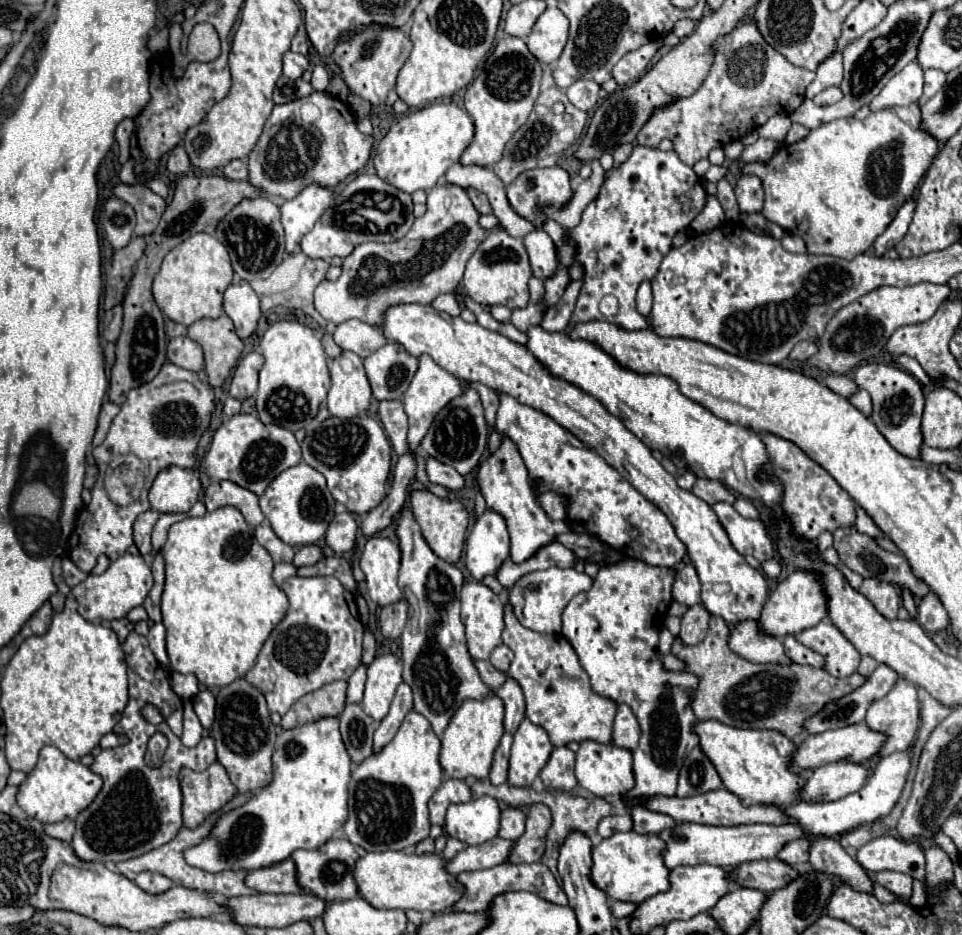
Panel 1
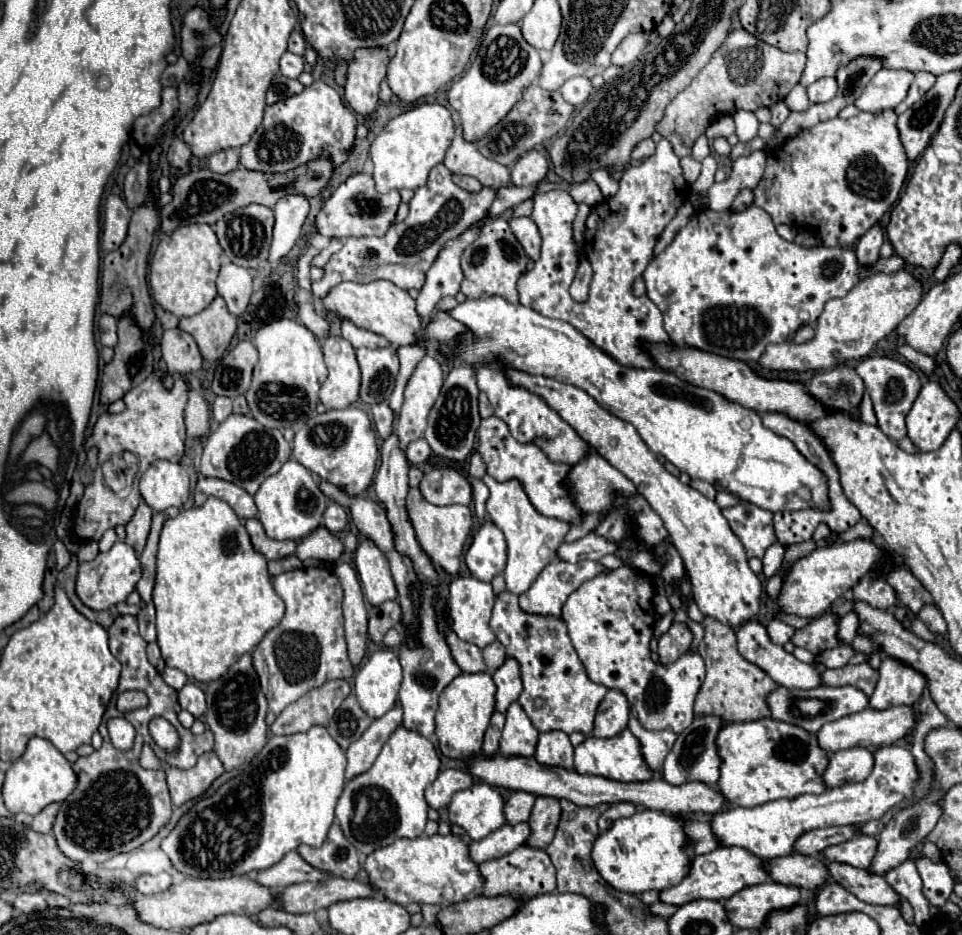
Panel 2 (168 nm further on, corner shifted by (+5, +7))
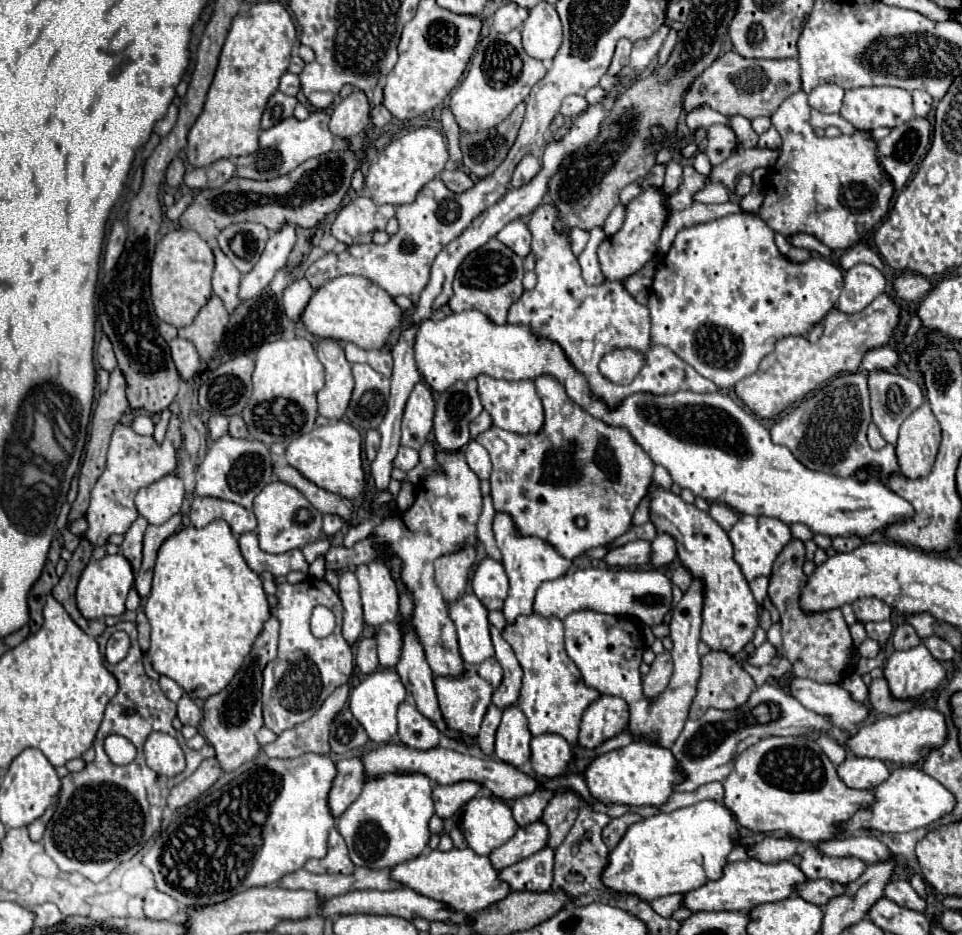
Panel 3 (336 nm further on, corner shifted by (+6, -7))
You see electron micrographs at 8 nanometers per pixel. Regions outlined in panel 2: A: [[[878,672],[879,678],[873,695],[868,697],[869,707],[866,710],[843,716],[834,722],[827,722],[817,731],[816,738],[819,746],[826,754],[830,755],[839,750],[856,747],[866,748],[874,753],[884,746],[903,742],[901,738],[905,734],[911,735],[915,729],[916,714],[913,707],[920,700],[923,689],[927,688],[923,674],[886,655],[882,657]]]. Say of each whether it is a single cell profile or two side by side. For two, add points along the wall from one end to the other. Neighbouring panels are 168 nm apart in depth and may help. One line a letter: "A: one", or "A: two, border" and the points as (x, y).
A: two, border (869, 707), (885, 709), (894, 705), (907, 705), (912, 708)

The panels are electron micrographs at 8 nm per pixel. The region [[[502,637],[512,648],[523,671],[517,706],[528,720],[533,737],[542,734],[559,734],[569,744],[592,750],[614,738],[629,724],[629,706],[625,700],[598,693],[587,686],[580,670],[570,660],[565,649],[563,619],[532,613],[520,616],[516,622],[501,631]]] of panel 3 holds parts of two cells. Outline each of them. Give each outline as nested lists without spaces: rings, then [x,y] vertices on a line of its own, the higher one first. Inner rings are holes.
[[[532,613],[520,616],[512,624],[507,623],[501,634],[522,667],[523,680],[517,706],[526,715],[530,733],[533,737],[559,734],[573,747],[578,738],[582,713],[587,705],[600,697],[600,693],[596,688],[587,686],[580,670],[568,657],[563,619]]]
[[[602,694],[587,705],[579,721],[575,745],[592,750],[610,738],[614,738],[629,724],[629,706],[625,700]]]

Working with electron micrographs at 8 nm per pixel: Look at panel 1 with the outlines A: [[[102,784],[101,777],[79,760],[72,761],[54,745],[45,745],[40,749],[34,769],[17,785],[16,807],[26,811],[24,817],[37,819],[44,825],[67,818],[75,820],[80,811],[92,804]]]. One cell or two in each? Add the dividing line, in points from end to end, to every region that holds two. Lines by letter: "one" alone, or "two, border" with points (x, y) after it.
A: one

